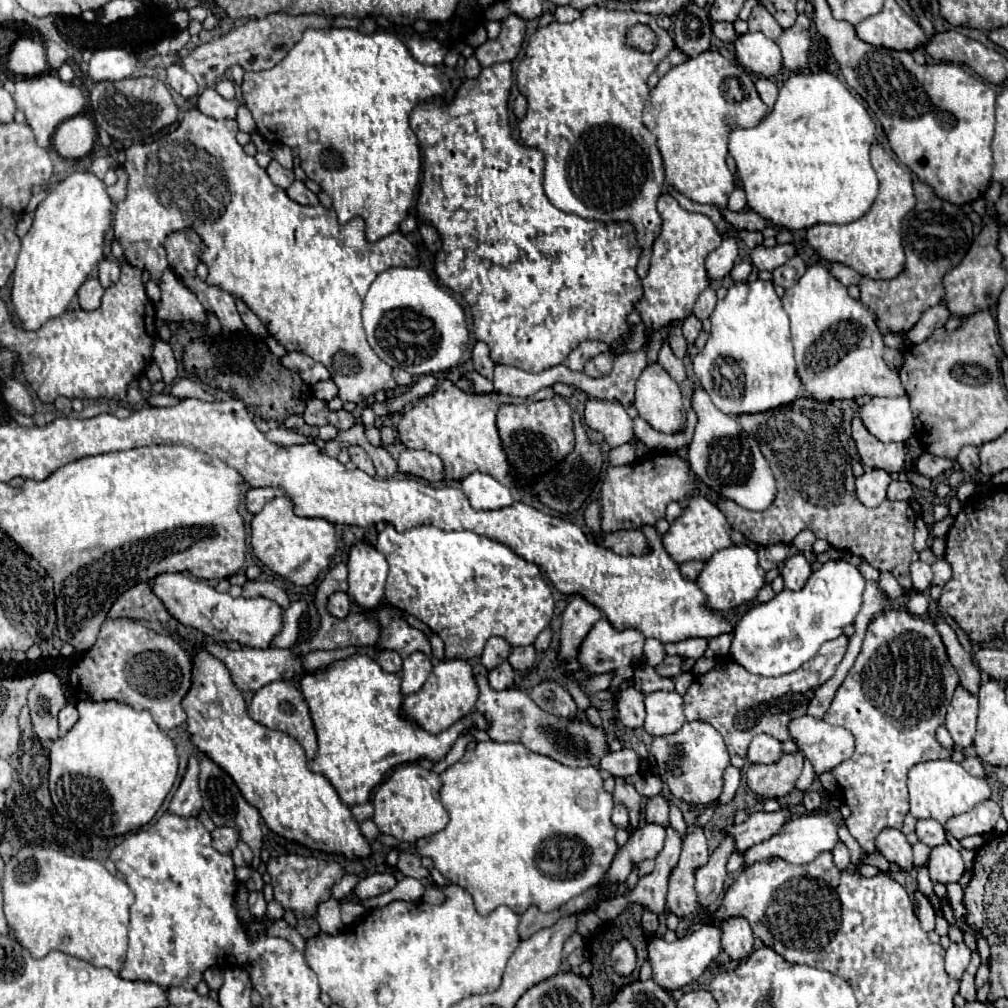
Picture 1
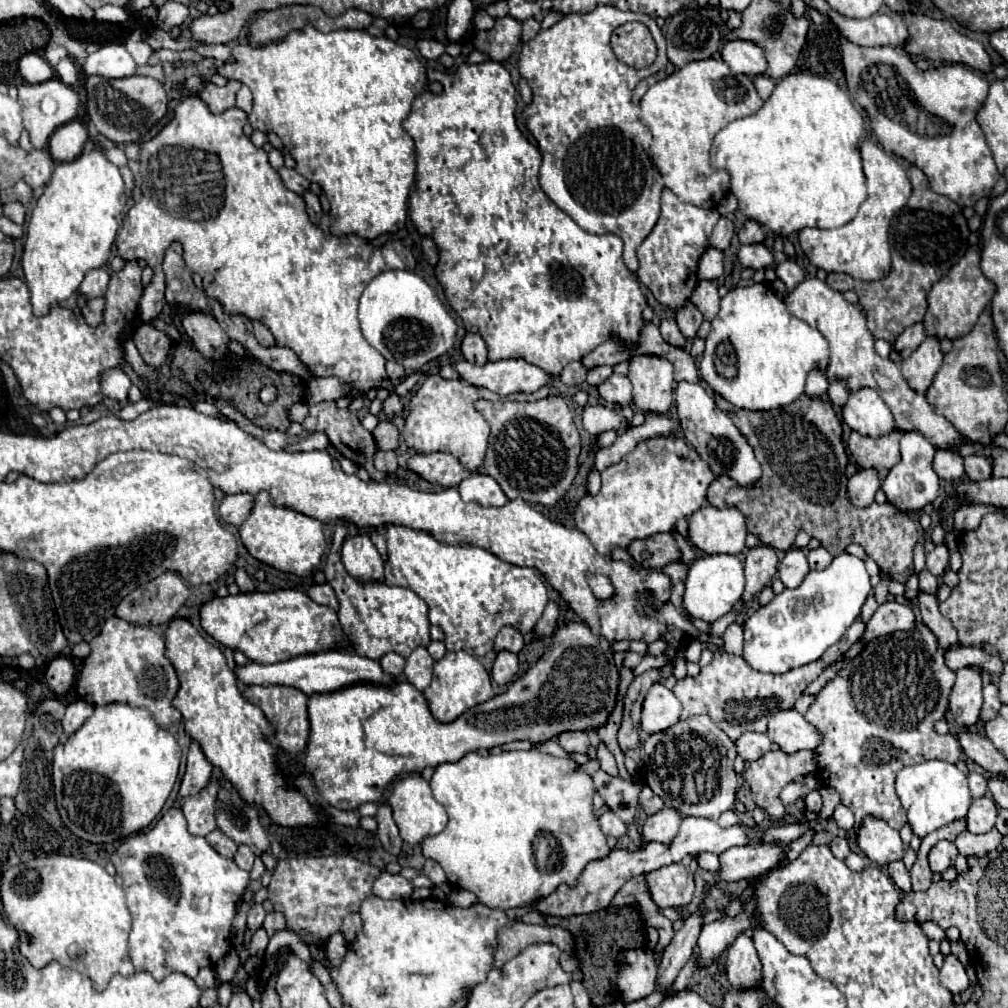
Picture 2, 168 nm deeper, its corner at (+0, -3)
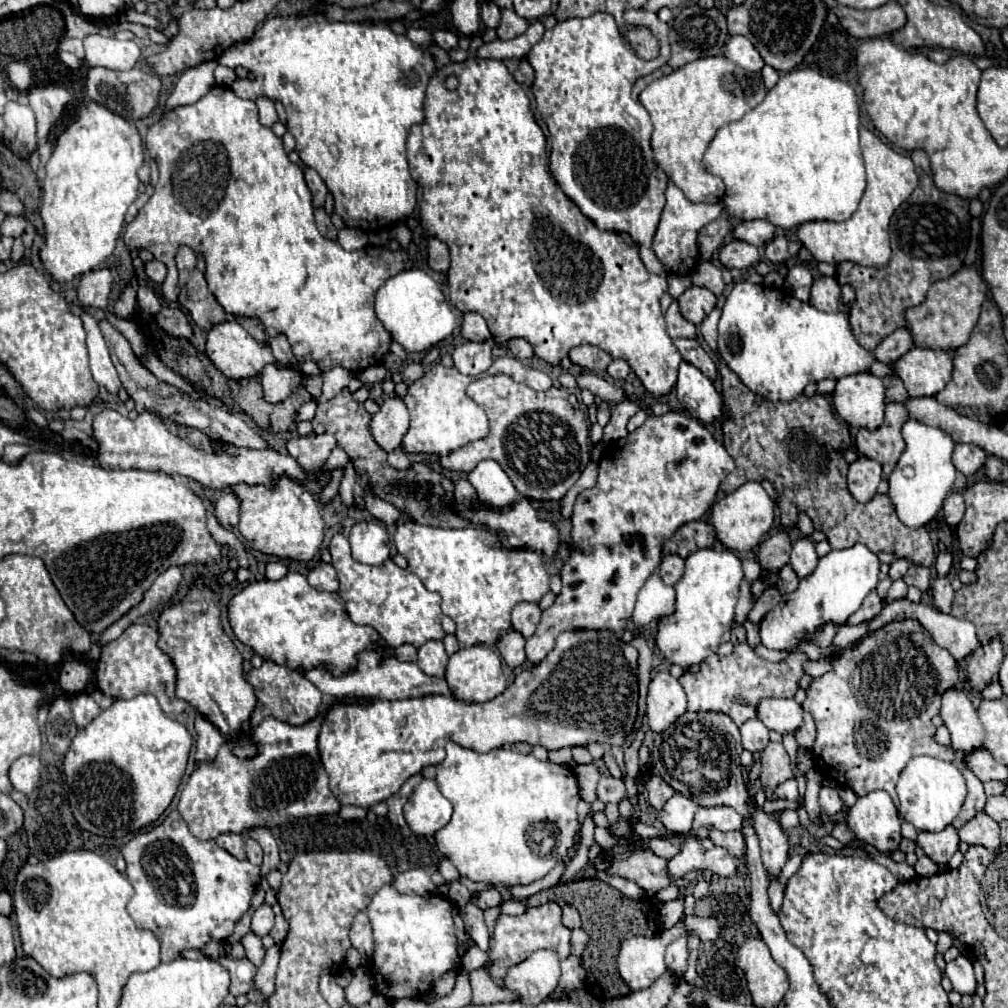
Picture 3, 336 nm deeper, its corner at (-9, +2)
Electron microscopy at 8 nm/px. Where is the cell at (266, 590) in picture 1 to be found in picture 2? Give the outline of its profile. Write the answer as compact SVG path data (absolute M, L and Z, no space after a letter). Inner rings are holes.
M238 570L238 572L236 572L236 584L238 584L240 592L244 592L244 594L250 594L250 592L254 592L254 590L256 590L256 588L254 588L252 578L250 578L244 570Z

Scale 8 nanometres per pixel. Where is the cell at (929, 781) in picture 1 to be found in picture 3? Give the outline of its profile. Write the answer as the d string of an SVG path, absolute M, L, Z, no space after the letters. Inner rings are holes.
M919 755L909 761L909 765L903 769L899 777L897 783L899 815L903 821L911 823L917 831L941 831L959 813L965 801L965 793L967 793L965 779L961 777L961 771L951 761Z

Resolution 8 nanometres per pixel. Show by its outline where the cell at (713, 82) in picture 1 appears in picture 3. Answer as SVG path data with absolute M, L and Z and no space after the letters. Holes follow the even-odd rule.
M703 57L695 59L671 75L665 75L651 85L647 85L639 101L651 115L653 135L651 149L657 165L665 171L669 181L673 181L689 201L693 203L719 203L725 185L719 177L705 173L701 157L715 137L721 125L741 119L749 109L757 107L765 99L765 85L759 73L749 73L733 65L727 57Z

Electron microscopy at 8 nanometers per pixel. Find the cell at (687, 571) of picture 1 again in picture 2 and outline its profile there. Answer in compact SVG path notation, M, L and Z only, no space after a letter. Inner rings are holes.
M678 560L678 562L672 562L672 564L668 564L668 566L664 566L662 570L672 578L672 584L686 582L686 578L688 578L688 564L682 564L680 560Z

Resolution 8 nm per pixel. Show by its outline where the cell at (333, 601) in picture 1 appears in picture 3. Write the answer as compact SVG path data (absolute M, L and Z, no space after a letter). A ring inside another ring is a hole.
M319 561L307 575L311 587L319 589L319 591L337 591L339 589L339 579L337 579L337 571L333 569L331 563Z

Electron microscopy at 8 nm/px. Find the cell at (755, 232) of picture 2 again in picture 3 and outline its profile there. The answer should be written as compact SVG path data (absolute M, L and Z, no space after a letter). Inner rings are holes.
M743 221L733 229L733 237L755 247L765 247L775 235L775 227L769 221Z

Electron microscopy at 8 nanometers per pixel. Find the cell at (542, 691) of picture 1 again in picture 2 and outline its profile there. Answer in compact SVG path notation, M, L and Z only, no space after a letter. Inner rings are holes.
M576 730L576 732L562 732L558 734L558 744L568 750L568 752L586 752L590 742L588 742L588 734L584 730Z

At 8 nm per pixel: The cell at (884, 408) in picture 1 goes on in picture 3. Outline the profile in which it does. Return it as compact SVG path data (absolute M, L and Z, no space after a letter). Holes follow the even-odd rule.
M855 373L837 379L833 407L853 427L877 429L885 413L885 387L873 373Z

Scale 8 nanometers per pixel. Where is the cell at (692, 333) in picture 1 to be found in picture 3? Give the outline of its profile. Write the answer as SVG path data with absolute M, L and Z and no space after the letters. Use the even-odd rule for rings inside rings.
M695 285L687 287L685 293L677 299L679 309L681 309L681 315L683 315L687 321L695 323L695 325L701 325L701 321L703 321L703 319L711 313L711 309L715 307L715 301L717 301L717 297L715 297L709 289L705 289L705 287L695 287Z

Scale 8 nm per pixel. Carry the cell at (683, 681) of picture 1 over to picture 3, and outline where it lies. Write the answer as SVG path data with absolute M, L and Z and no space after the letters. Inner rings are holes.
M697 549L689 553L685 559L685 573L683 577L673 585L675 587L675 611L671 615L665 615L657 623L657 649L659 653L669 661L683 669L689 669L691 665L699 665L705 657L713 655L721 645L721 635L731 629L735 619L735 605L739 597L739 583L743 579L743 567L741 559L737 559L735 553L729 549L715 551L715 549Z

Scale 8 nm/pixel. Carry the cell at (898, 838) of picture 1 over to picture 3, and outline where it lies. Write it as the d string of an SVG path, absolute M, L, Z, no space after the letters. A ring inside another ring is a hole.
M885 791L857 797L857 803L847 809L847 825L857 839L877 847L881 853L893 853L899 847L901 819Z

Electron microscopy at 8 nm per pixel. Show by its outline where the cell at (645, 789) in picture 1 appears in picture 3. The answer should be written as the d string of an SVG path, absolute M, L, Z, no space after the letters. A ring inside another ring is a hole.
M603 775L597 785L597 799L603 803L619 803L625 799L623 779L615 779L611 775Z

